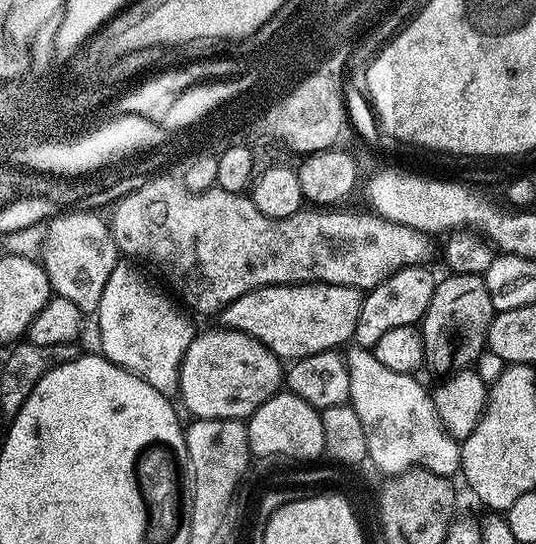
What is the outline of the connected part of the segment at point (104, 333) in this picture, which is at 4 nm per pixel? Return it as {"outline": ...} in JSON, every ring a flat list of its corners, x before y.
{"outline":[[120,260,115,265,105,284,105,292,101,294,97,311,98,349,113,364,123,366,138,378,153,384,157,392,178,395,183,357,195,338,197,327,191,323,192,315,170,293,162,294,137,267,130,264,135,265,127,260]]}

